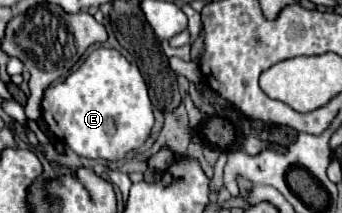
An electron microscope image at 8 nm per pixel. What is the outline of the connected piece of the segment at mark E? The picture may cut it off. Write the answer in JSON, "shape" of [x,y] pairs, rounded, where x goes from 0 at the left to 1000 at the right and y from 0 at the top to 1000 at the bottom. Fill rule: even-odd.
{"shape":[[[289,221],[266,239],[266,258],[219,343],[208,343],[190,380],[173,380],[132,418],[120,474],[120,540],[137,596],[149,606],[149,624],[161,624],[161,643],[196,690],[208,690],[225,728],[260,746],[307,746],[307,756],[360,746],[383,700],[418,681],[447,596],[447,502],[430,446],[430,399],[406,324],[383,305],[342,230],[313,230],[313,221]]]}

